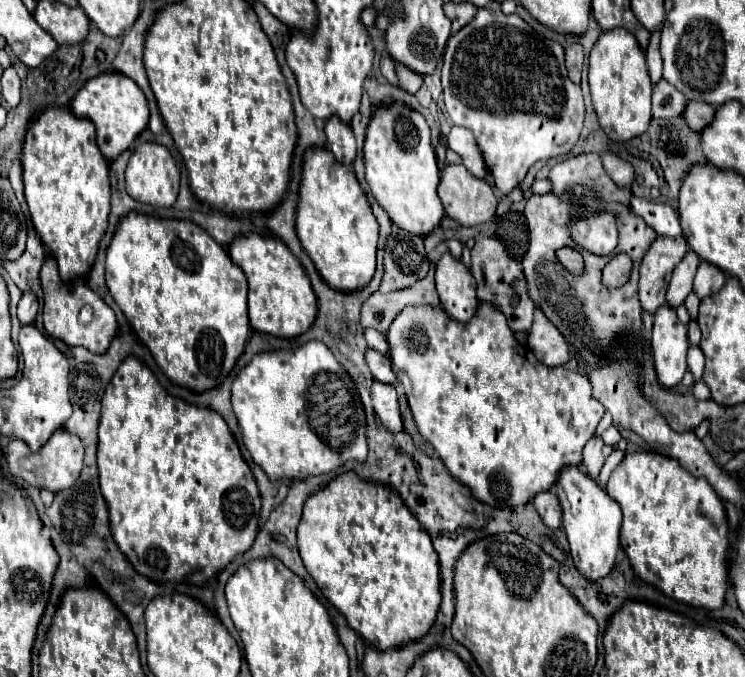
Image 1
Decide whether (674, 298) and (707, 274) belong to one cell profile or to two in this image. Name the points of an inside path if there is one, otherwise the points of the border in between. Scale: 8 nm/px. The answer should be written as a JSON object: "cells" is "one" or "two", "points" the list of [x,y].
{"cells":"two","points":[[692,293],[693,280],[695,279],[695,274],[697,273],[700,261]]}

